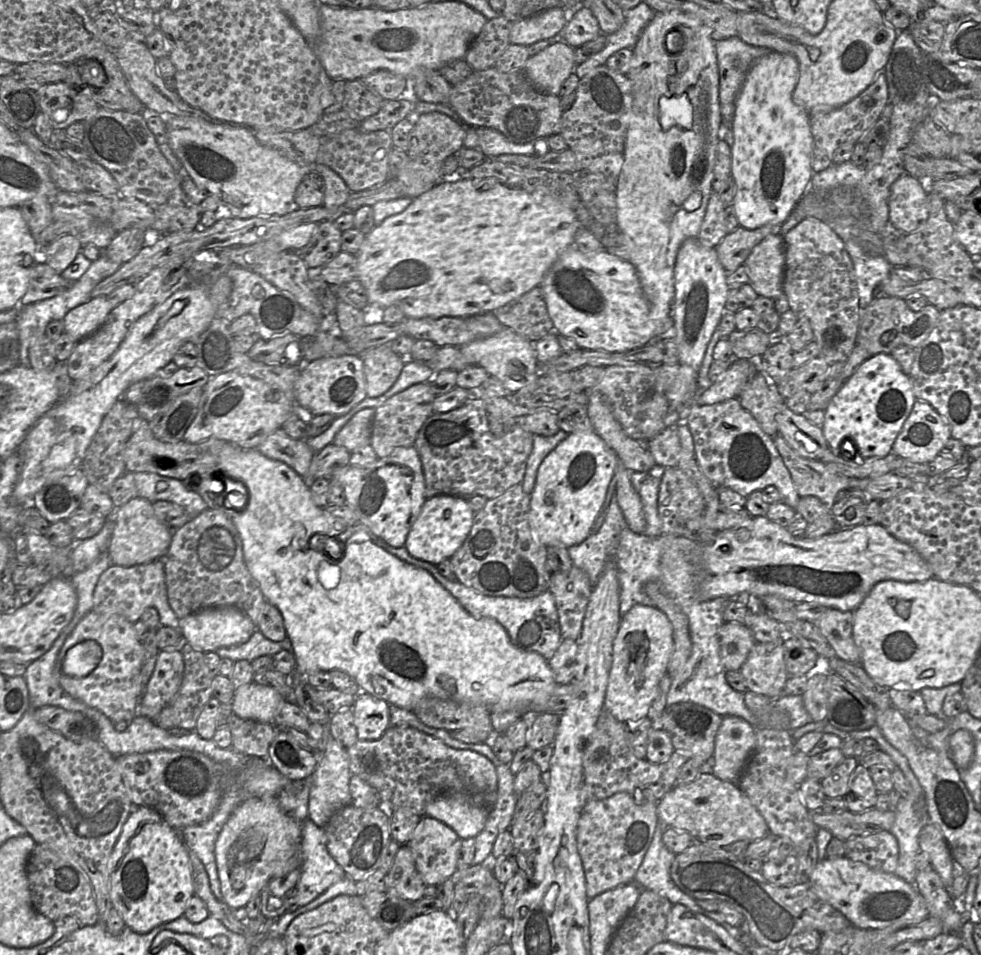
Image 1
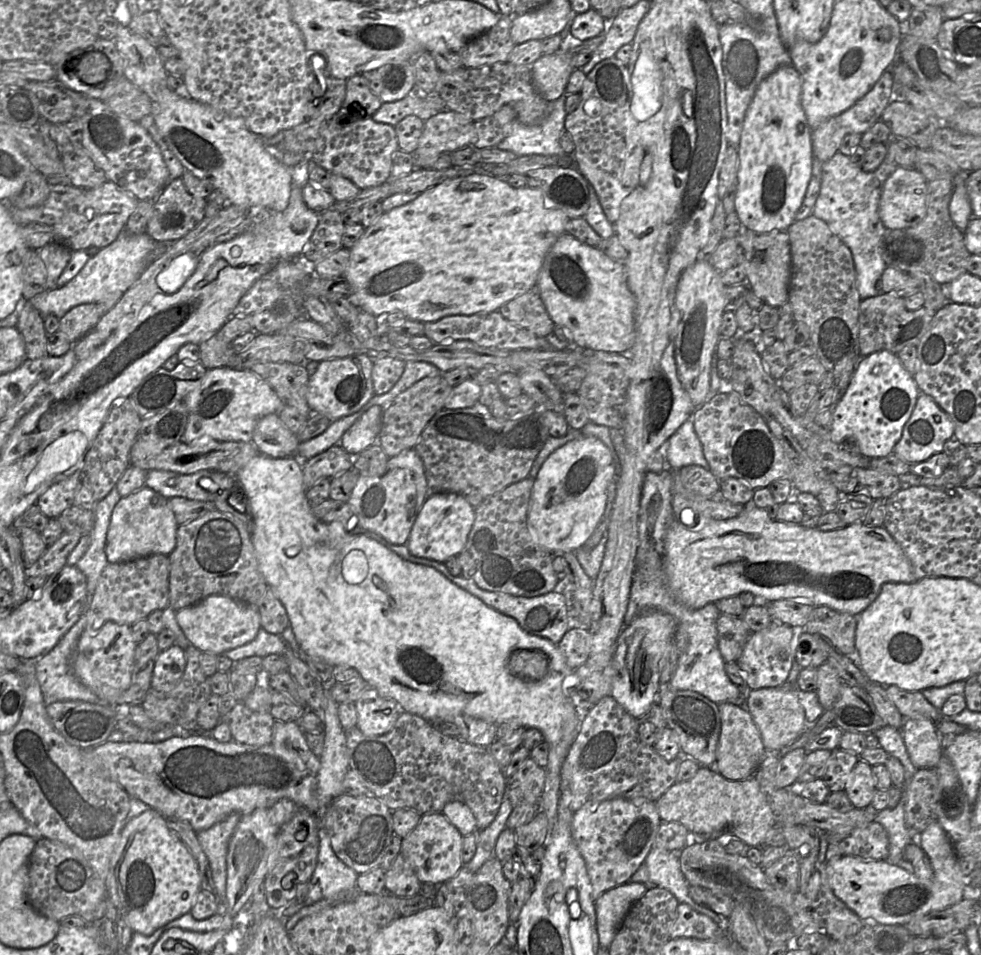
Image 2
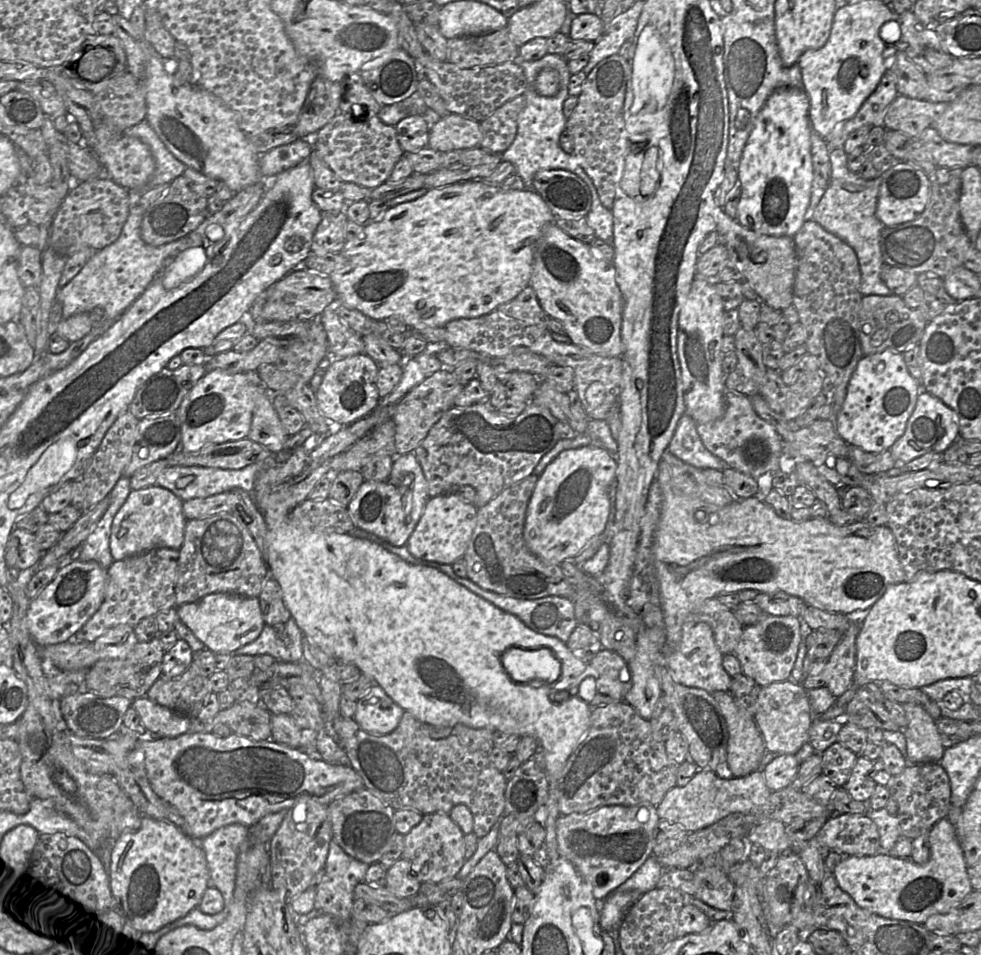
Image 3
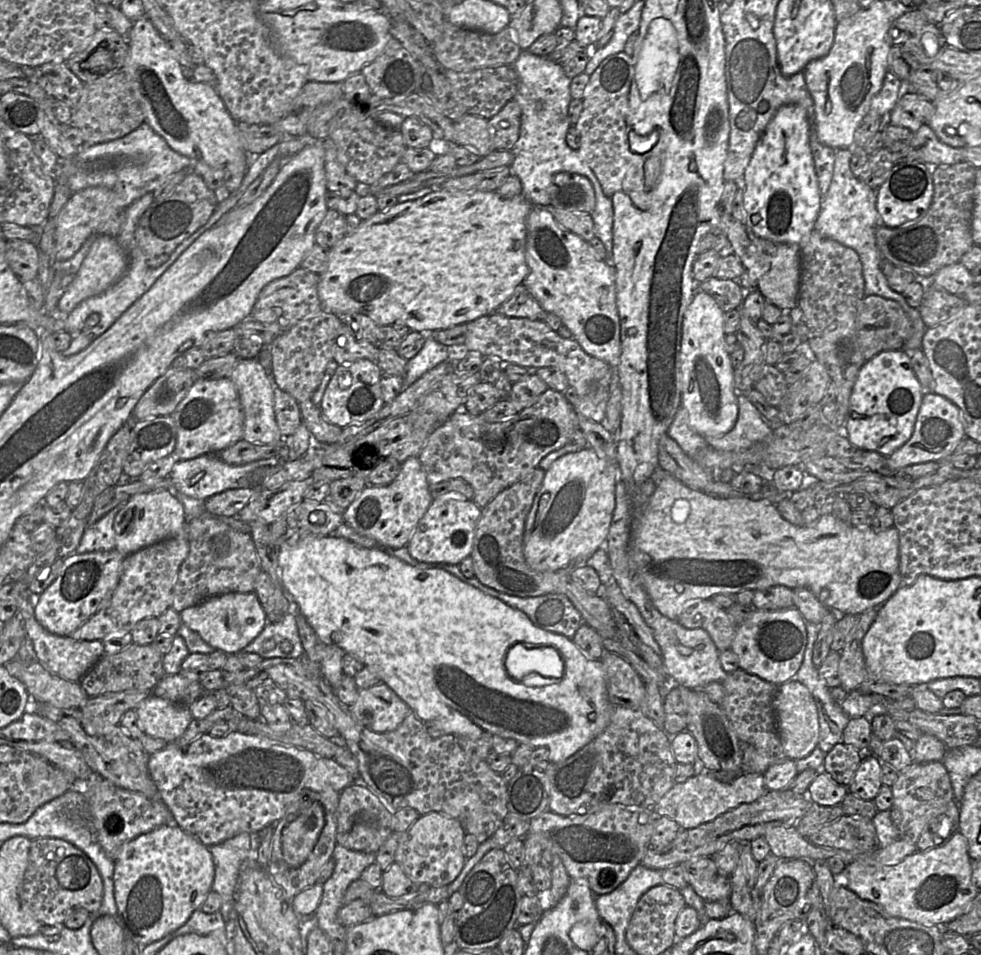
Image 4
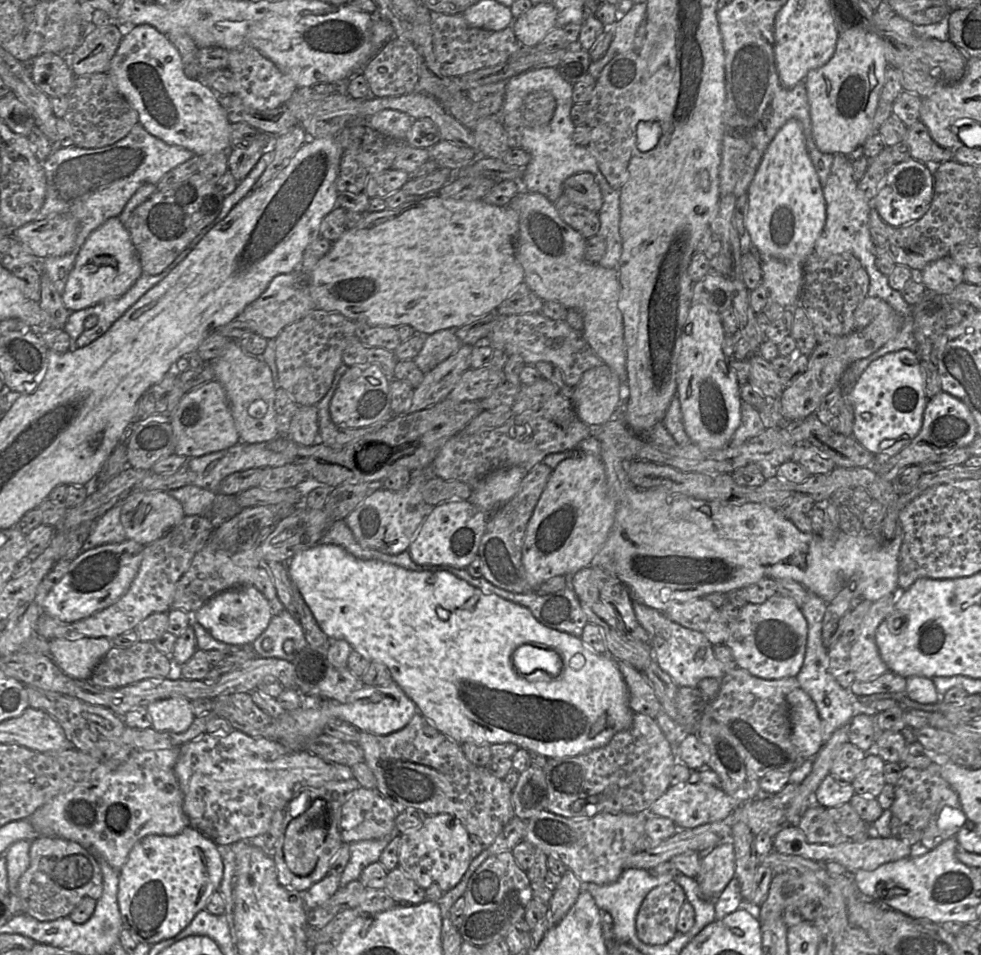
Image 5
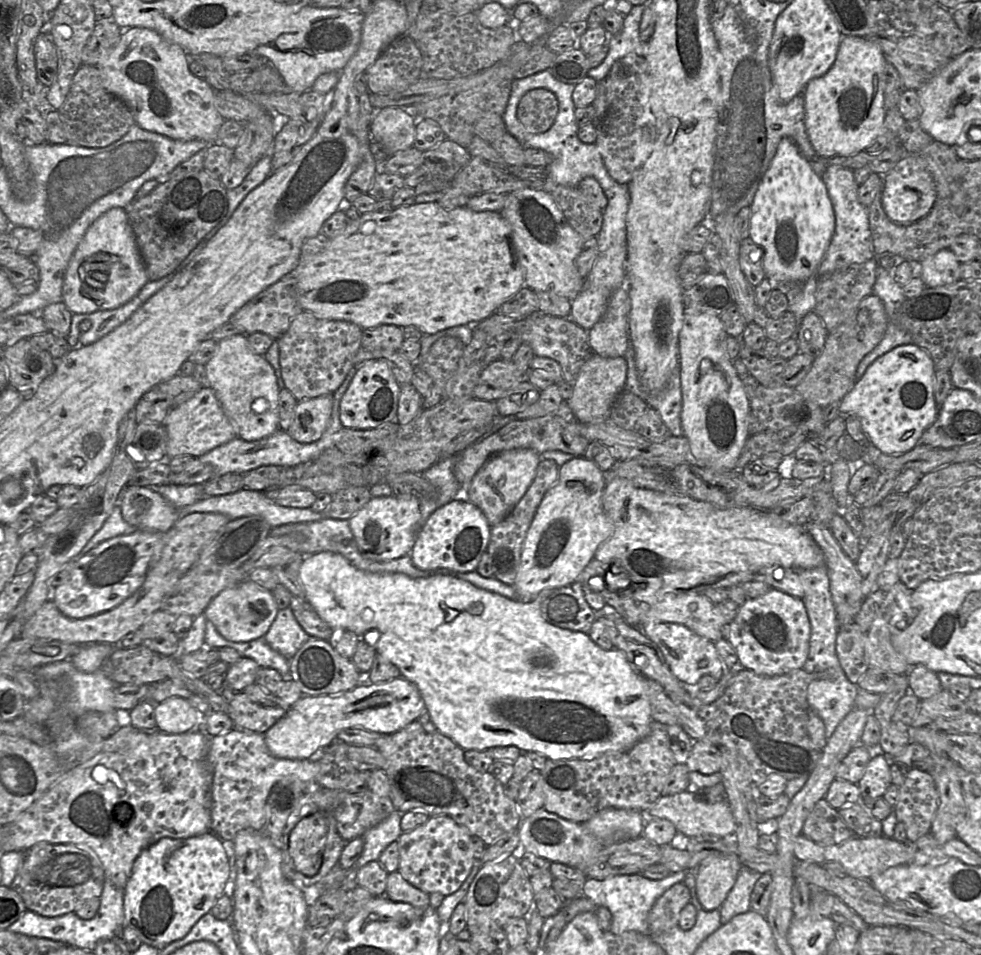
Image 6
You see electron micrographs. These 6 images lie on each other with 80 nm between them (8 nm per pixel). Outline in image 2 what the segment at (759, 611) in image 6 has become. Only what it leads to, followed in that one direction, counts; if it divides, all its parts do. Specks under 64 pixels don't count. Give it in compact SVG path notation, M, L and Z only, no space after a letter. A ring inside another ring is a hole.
M773 621L763 630L751 633L737 660L748 690L780 687L786 684L794 662L794 653L791 649L792 638L793 628L777 621Z

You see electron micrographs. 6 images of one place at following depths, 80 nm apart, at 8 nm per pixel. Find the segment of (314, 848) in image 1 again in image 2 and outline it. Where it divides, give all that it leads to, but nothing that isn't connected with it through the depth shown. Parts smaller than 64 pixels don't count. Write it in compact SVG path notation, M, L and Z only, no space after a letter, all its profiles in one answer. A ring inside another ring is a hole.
M321 818L318 836L318 861L309 880L309 891L304 900L305 906L337 895L349 895L357 890L356 883L359 875L336 856L327 830L321 824Z

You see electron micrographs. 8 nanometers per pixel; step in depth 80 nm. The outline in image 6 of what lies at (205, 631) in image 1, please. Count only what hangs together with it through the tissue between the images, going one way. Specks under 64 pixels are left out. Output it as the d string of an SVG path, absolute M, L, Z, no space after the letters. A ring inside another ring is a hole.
M249 580L219 592L207 605L203 614L216 630L227 640L247 642L263 637L279 611L272 591Z

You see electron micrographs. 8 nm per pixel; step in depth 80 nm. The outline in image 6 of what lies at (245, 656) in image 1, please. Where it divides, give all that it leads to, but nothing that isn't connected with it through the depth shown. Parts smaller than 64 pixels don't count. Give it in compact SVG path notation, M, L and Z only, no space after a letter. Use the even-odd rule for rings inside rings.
M287 607L278 611L263 638L273 650L291 660L310 636L298 623L291 608Z

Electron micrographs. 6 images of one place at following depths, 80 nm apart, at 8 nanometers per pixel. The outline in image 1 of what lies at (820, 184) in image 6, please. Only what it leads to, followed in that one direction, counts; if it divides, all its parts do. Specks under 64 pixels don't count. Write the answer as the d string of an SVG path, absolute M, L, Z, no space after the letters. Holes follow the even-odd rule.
M769 51L753 63L736 99L732 123L733 143L730 146L731 177L736 186L733 205L742 228L780 226L810 186L814 174L811 167L813 137L809 112L795 104L792 98L798 78L799 65L793 55Z

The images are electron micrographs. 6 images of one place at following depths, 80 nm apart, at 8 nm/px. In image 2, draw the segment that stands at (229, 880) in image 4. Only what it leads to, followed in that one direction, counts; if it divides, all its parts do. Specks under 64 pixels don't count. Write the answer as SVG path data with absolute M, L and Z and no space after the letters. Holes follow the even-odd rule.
M233 813L206 830L197 832L197 839L207 857L216 896L226 904L227 851L229 841L242 815Z

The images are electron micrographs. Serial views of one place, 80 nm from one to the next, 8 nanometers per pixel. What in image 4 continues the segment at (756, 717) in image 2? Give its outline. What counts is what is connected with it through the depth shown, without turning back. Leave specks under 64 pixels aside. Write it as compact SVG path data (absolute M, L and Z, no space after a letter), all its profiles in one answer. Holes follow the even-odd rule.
M796 680L778 685L774 711L779 737L787 758L799 760L808 756L818 746L819 722L815 701L807 687Z

